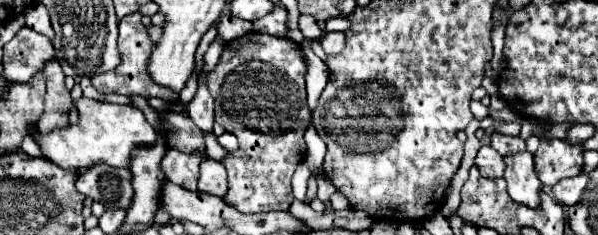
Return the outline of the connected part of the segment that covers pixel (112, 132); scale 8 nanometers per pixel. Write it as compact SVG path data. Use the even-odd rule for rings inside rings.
M81 97L77 101L77 123L69 123L65 127L57 127L49 133L41 133L37 125L29 127L29 135L41 147L43 157L57 163L59 167L91 167L95 163L107 163L111 167L129 167L129 155L133 147L151 145L157 139L155 129L145 121L143 113L135 107L111 105L93 101L89 97Z

